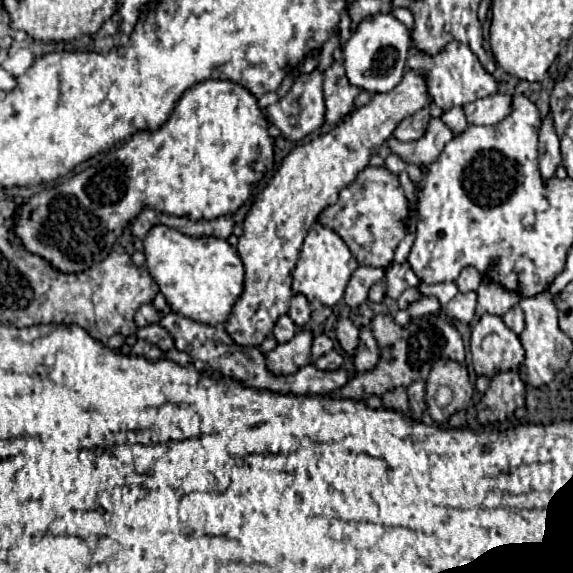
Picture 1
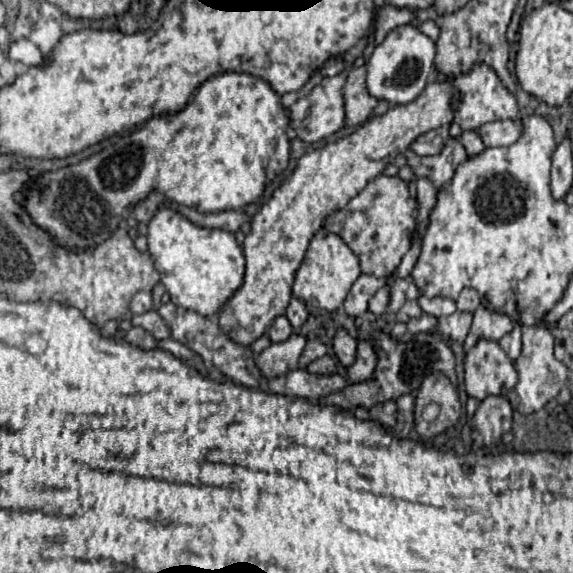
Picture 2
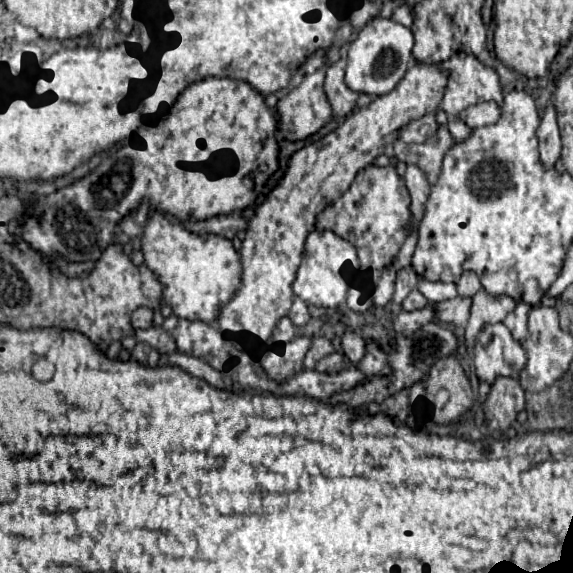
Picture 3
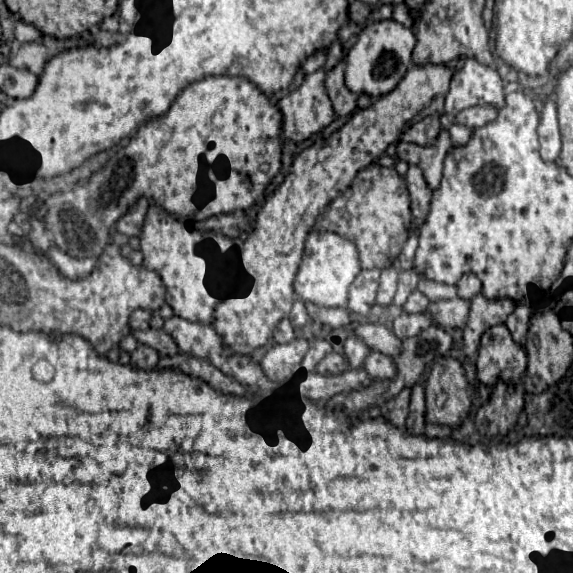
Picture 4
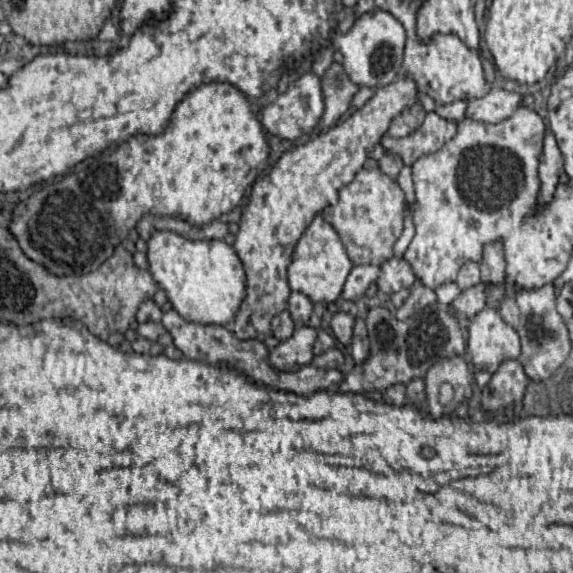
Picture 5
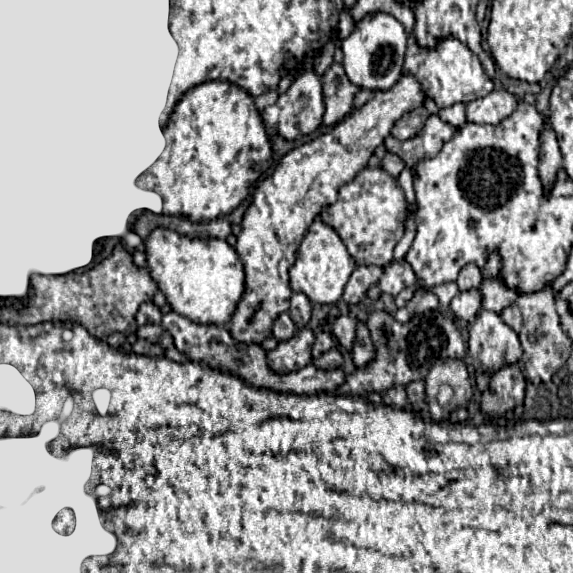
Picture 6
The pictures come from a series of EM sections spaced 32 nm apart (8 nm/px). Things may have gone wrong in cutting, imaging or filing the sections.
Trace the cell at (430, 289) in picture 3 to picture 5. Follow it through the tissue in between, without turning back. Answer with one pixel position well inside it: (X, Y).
(446, 293)

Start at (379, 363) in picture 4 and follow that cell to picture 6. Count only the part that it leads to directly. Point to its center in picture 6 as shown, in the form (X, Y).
(363, 351)

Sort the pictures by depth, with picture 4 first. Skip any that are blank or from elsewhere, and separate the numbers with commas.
4, 3, 2, 1, 6, 5

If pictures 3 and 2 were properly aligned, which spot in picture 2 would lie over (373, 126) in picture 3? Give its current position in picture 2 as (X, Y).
(389, 135)

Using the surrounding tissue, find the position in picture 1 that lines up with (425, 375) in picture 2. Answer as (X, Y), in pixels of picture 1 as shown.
(433, 361)

